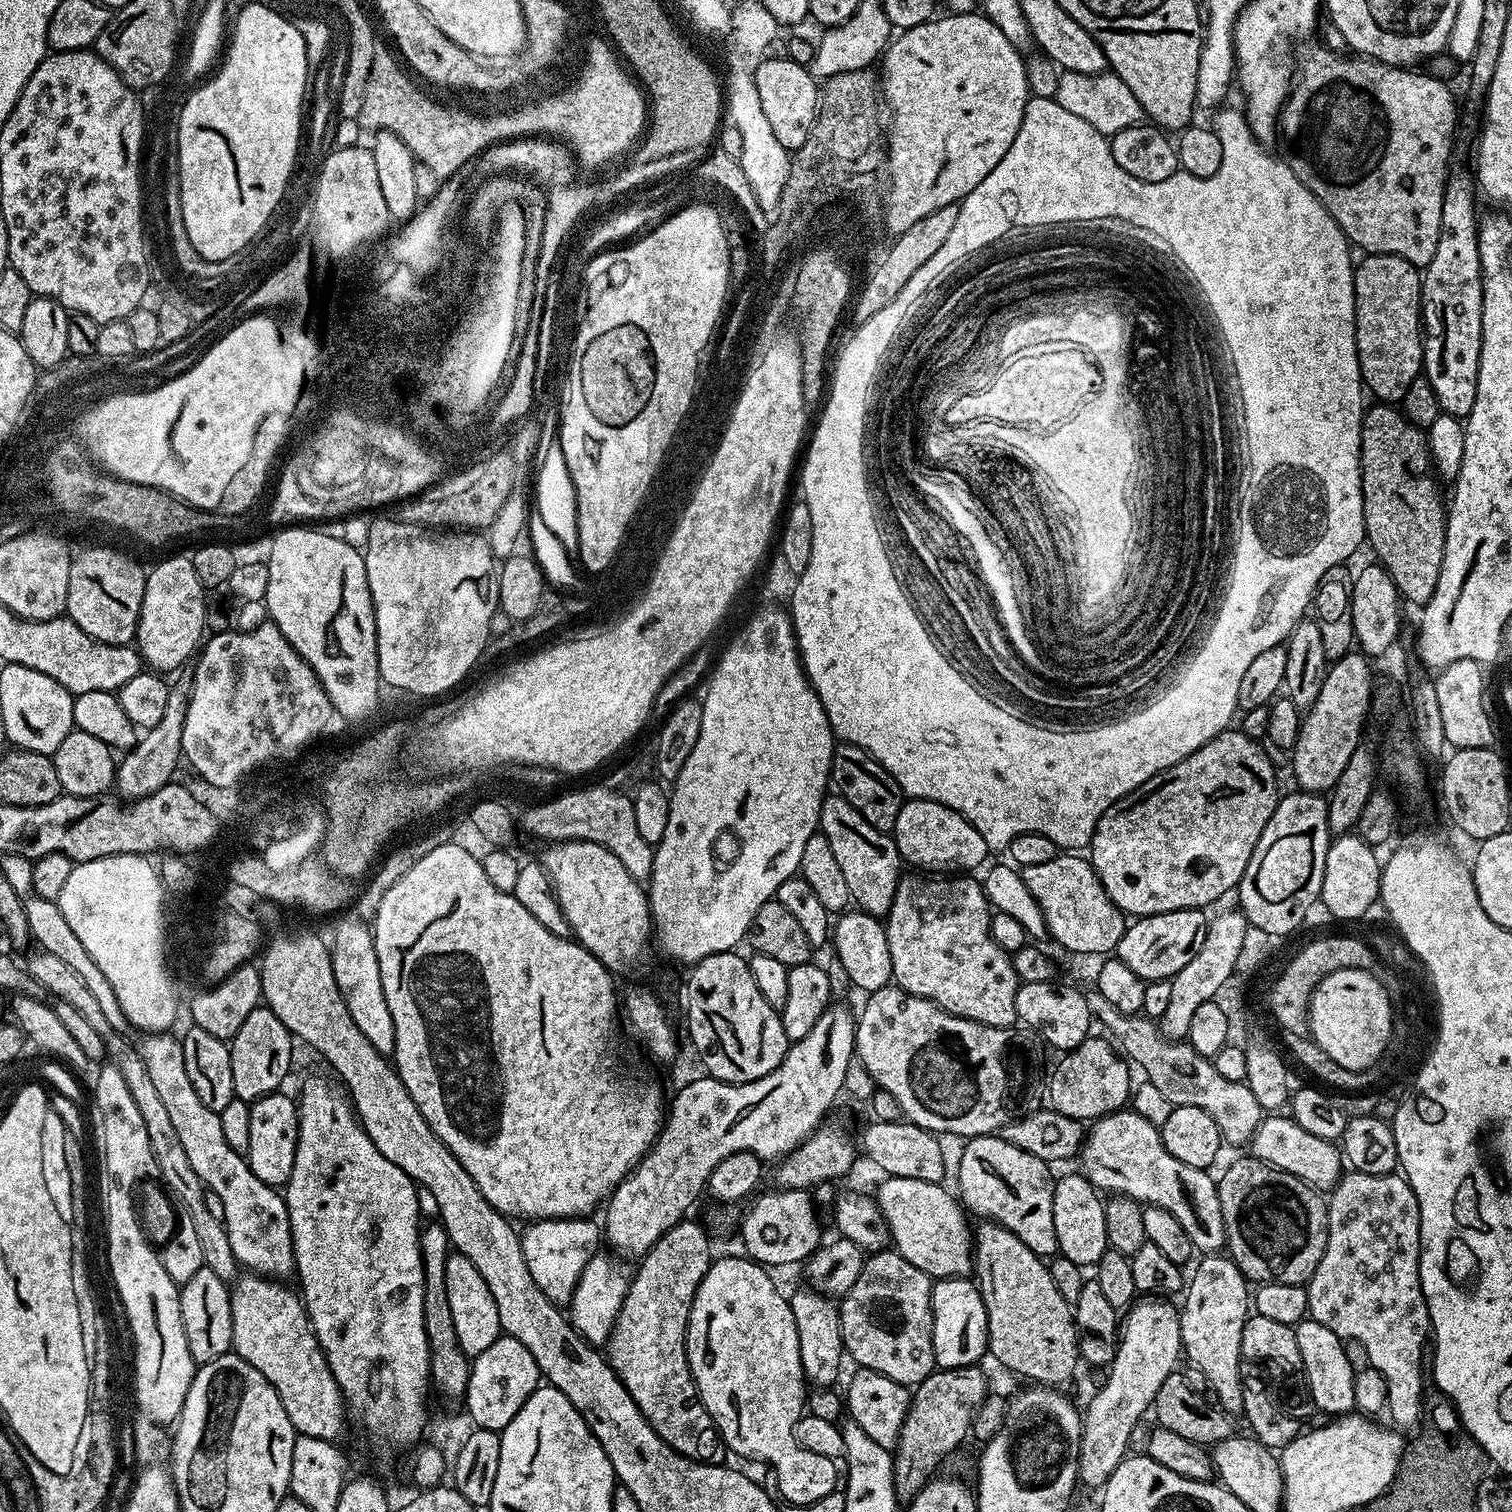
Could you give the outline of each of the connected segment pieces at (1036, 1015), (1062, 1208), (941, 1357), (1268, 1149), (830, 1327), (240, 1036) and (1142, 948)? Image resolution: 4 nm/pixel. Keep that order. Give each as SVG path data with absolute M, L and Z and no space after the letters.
M1030 982L1021 984L1016 991L1016 1019L1022 1025L1029 1024L1031 1031L1038 1034L1054 1047L1060 1048L1061 1053L1070 1052L1077 1048L1083 1040L1089 1039L1088 1027L1094 1024L1094 1017L1088 1008L1087 995L1068 984L1061 982Z
M1083 1174L1064 1176L1054 1183L1054 1234L1058 1238L1058 1252L1061 1257L1069 1259L1081 1266L1094 1266L1102 1258L1104 1252L1109 1251L1106 1238L1106 1214L1104 1200L1101 1193Z
M954 1276L948 1279L937 1279L932 1286L932 1349L934 1350L934 1358L936 1359L937 1369L942 1368L970 1368L981 1363L980 1359L986 1356L988 1352L988 1319L986 1318L986 1306L984 1305L984 1292L976 1289L971 1284L971 1279Z
M1268 1114L1261 1120L1258 1130L1254 1130L1250 1141L1251 1155L1265 1160L1278 1170L1294 1174L1321 1194L1331 1193L1342 1175L1342 1152L1333 1141L1317 1138L1316 1135L1302 1130L1288 1114Z
M800 1288L791 1293L790 1303L798 1326L798 1350L802 1354L804 1379L809 1385L831 1389L840 1376L840 1363L846 1360L837 1301L819 1290L811 1292L808 1288Z
M257 1006L247 1015L230 1041L230 1070L234 1074L234 1097L253 1101L277 1091L292 1068L294 1037L267 1006Z
M1183 908L1133 919L1118 942L1115 959L1126 962L1126 966L1130 966L1130 970L1145 982L1171 980L1186 962L1190 962L1190 958L1194 958L1194 954L1198 954L1198 950L1202 950L1209 922L1209 917L1204 915L1201 909Z

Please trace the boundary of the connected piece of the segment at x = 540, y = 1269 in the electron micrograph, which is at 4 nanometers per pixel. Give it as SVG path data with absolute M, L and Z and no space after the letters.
M569 1218L567 1220L537 1220L527 1225L528 1229L520 1232L522 1254L526 1258L526 1267L530 1270L530 1278L538 1282L538 1290L550 1298L550 1302L557 1306L568 1306L572 1303L572 1295L580 1279L582 1270L592 1261L592 1257L601 1251L602 1228L592 1218Z

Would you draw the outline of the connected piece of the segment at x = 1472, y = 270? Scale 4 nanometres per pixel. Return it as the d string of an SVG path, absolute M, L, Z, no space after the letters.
M1464 172L1449 175L1448 183L1444 186L1444 201L1442 202L1442 230L1438 234L1438 250L1434 258L1423 269L1420 285L1420 306L1422 309L1422 335L1424 337L1424 366L1423 375L1428 377L1430 386L1434 386L1434 394L1440 403L1440 411L1445 416L1467 418L1474 410L1476 397L1476 383L1478 382L1478 366L1480 365L1480 351L1482 350L1482 270L1480 269L1480 255L1478 254L1478 215L1476 216L1476 196L1478 188L1473 177Z

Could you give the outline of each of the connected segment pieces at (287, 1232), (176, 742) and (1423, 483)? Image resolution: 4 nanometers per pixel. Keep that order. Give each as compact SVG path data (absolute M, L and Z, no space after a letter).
M170 1031L144 1034L140 1038L140 1057L146 1062L146 1070L170 1114L170 1122L182 1142L190 1166L205 1189L218 1194L222 1200L222 1223L239 1267L258 1276L287 1281L287 1276L291 1277L296 1270L287 1199L281 1193L279 1196L273 1185L262 1182L262 1178L250 1170L247 1159L226 1142L220 1113L210 1110L206 1102L198 1098L190 1074L186 1074L183 1039L173 1036Z
M175 682L171 685L168 701L166 703L165 711L163 713L160 723L145 731L145 734L139 739L139 742L133 747L125 756L127 756L122 762L119 761L117 768L115 769L115 783L114 788L117 795L124 800L134 801L139 800L142 797L149 796L154 790L161 789L162 786L171 783L178 762L180 763L183 752L181 750L182 742L182 726L186 722L186 710L188 709L188 697L190 695L189 689L182 683Z
M1380 402L1364 414L1360 431L1360 473L1362 474L1362 502L1364 503L1364 535L1376 551L1375 559L1394 578L1396 589L1405 601L1417 606L1430 602L1438 586L1438 574L1444 557L1444 526L1446 504L1440 501L1440 488L1432 467L1425 429L1411 424L1399 407Z

